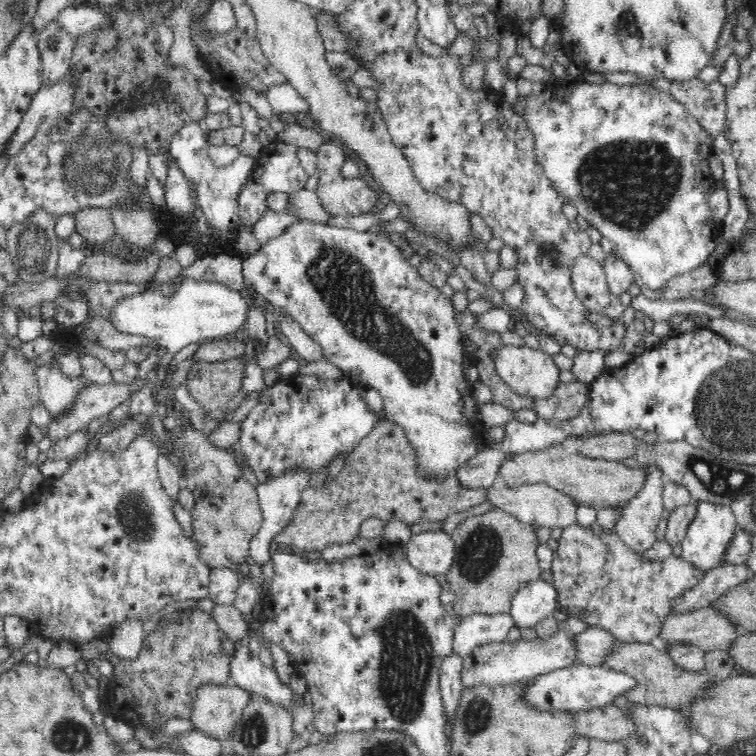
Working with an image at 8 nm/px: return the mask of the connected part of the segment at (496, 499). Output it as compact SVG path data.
M544 482L526 483L508 487L503 484L492 486L488 490L488 502L497 510L504 511L526 524L536 528L561 528L576 522L576 508L580 505L570 494L560 491Z

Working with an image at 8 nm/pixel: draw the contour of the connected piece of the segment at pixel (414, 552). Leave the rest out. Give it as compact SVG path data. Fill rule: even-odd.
M438 530L413 534L404 550L407 560L416 570L433 577L446 574L455 558L455 542L452 535Z

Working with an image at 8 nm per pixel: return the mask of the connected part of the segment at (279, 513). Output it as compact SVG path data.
M292 470L291 473L272 478L266 484L256 486L263 519L258 532L250 539L248 560L251 563L264 567L271 560L272 550L270 550L270 544L277 541L279 534L286 529L286 526L290 526L290 522L292 522L292 518L298 510L298 504L300 504L301 492L308 486L309 480L309 474Z

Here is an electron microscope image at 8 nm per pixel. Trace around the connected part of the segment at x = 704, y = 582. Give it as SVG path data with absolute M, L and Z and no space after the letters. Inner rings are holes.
M746 563L724 564L720 568L708 570L703 574L698 584L695 584L676 600L674 613L687 613L709 607L720 596L724 596L734 586L744 584L753 575Z

